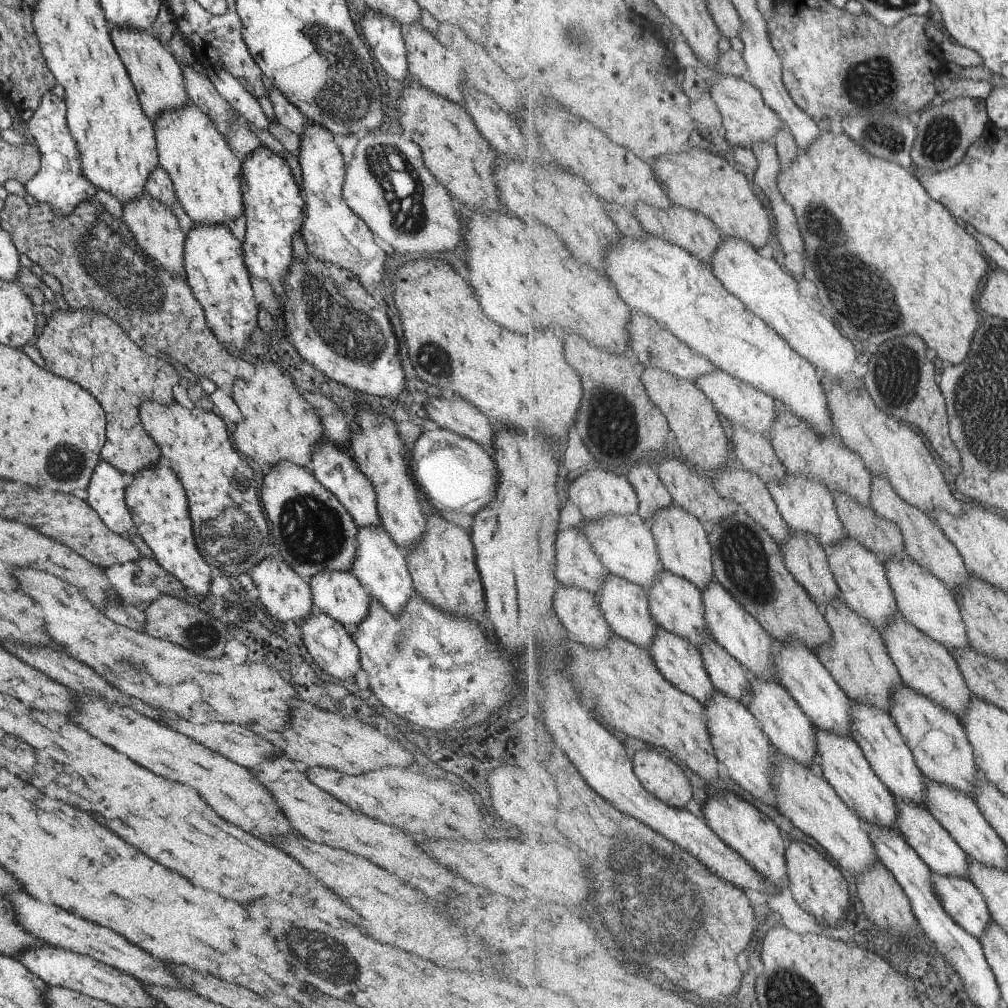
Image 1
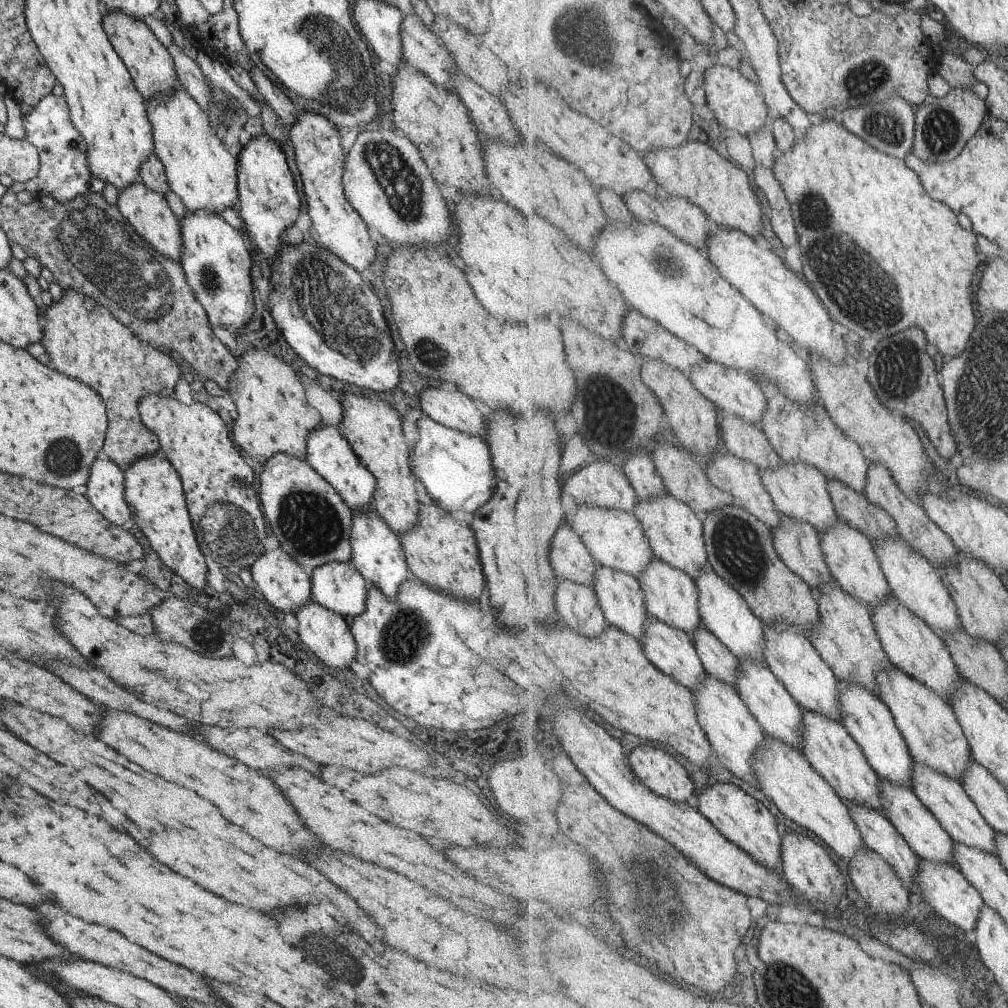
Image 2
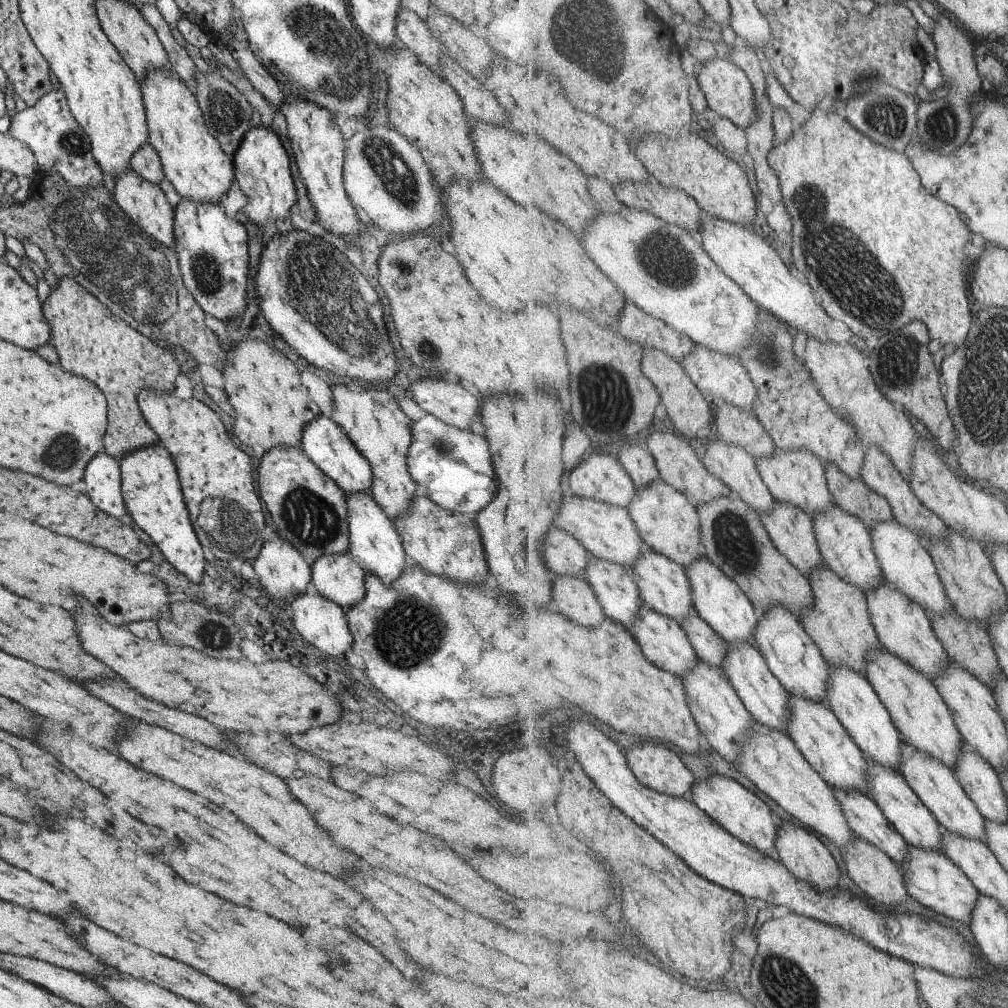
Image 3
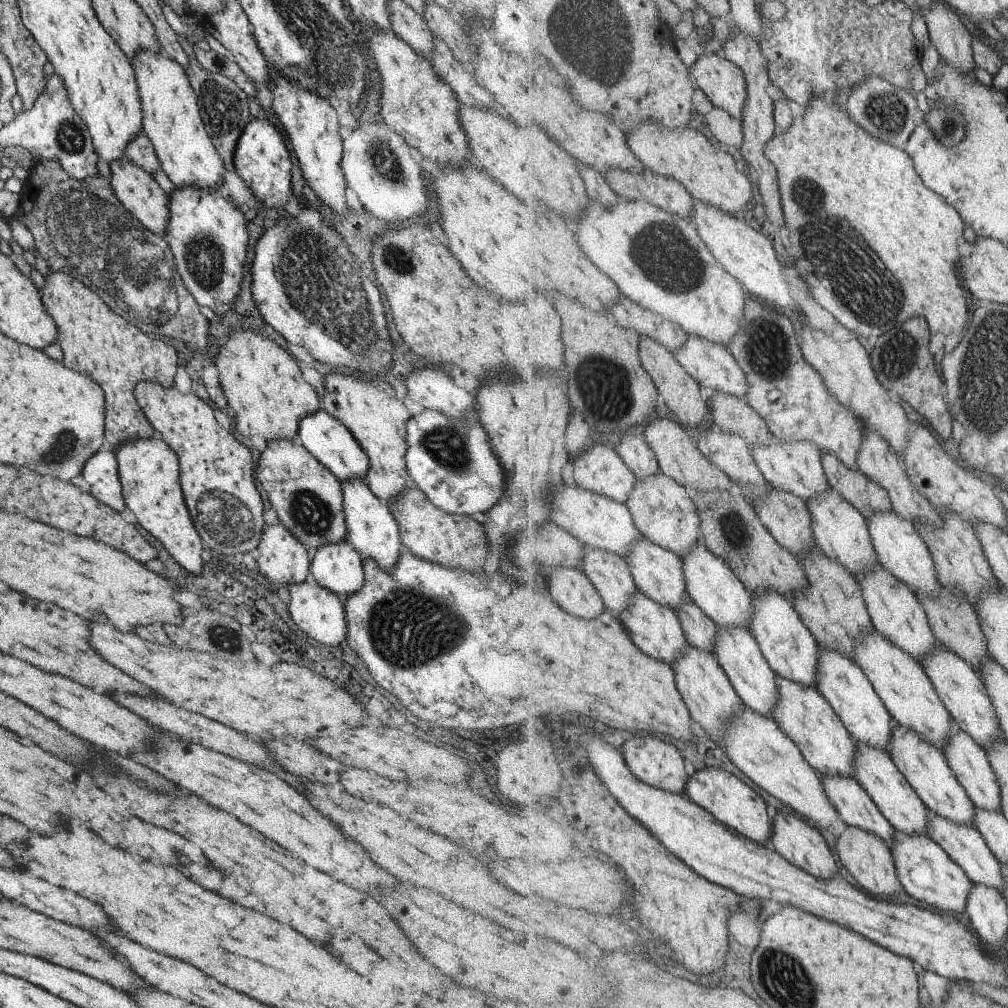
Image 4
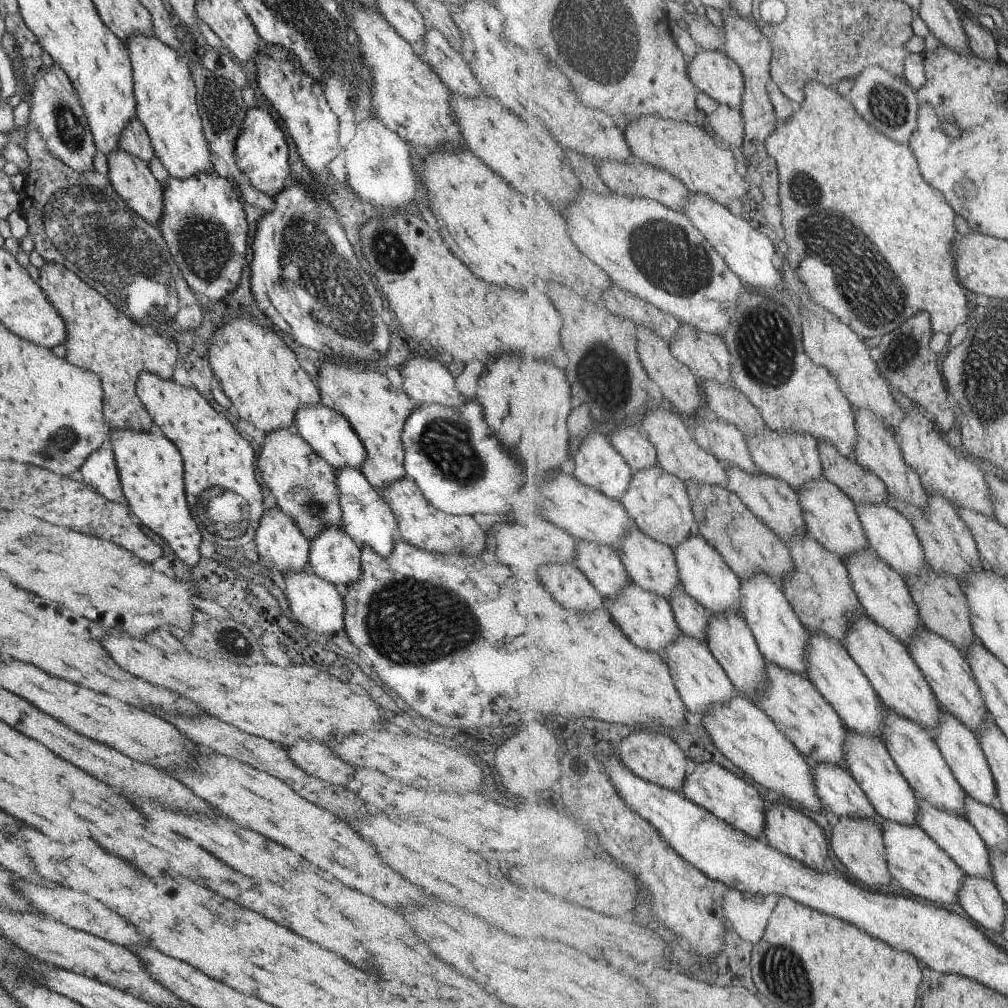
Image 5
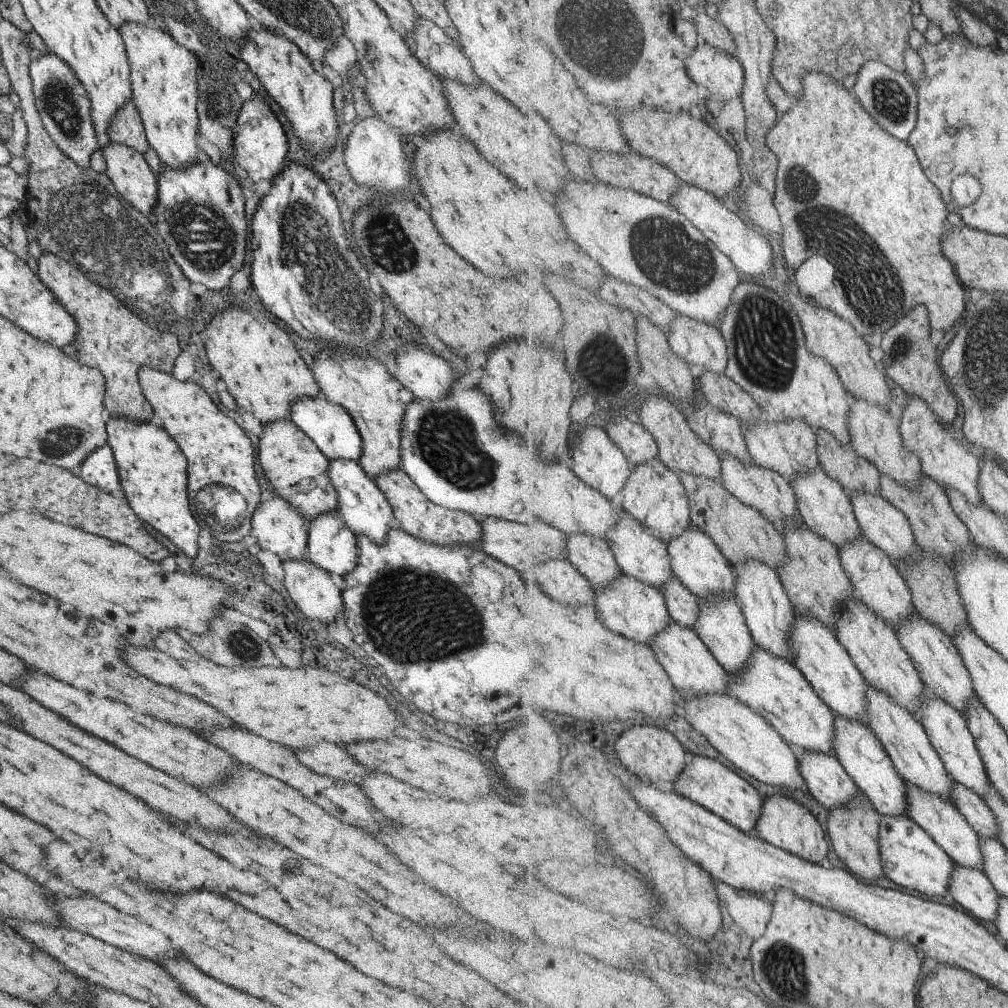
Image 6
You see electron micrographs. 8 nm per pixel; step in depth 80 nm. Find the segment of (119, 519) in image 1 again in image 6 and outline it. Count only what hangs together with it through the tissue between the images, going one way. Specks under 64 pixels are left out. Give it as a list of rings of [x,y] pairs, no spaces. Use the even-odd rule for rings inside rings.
[[[107,443],[98,446],[83,459],[79,465],[79,478],[108,493],[121,490],[112,450]]]

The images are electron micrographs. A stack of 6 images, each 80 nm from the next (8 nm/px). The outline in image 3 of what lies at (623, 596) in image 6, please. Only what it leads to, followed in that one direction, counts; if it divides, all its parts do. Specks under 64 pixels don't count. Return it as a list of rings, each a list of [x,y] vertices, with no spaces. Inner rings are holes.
[[[645,604],[640,608],[635,626],[631,625],[627,629],[636,637],[644,655],[651,662],[669,672],[683,676],[685,673],[691,673],[692,668],[701,661],[682,624]]]

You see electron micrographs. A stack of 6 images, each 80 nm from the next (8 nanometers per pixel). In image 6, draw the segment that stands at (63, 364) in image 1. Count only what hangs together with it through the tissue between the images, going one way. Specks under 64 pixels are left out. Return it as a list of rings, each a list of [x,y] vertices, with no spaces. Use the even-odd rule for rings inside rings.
[[[43,251],[36,262],[41,282],[75,319],[78,329],[71,344],[78,352],[77,360],[97,369],[104,376],[102,403],[106,416],[125,417],[132,421],[154,421],[151,405],[140,389],[137,373],[140,366],[169,373],[175,357],[180,353],[175,335],[149,325],[113,293],[95,284],[73,263],[68,263],[56,254]]]

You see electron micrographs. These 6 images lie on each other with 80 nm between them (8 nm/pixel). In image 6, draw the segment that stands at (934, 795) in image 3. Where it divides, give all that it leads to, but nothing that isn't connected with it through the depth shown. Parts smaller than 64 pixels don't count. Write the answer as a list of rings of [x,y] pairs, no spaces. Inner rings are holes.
[[[869,683],[867,700],[867,725],[881,739],[902,778],[920,789],[951,800],[953,778],[919,718],[907,707],[900,705],[890,694]]]

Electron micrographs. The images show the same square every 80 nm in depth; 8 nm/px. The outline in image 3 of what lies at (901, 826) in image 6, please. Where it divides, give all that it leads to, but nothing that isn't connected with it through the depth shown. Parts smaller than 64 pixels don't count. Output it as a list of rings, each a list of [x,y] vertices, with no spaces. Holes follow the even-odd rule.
[[[909,845],[908,860],[902,864],[901,869],[904,885],[914,900],[932,912],[941,913],[953,920],[961,920],[970,926],[981,892],[965,871],[962,871],[945,853],[941,850],[927,850]]]

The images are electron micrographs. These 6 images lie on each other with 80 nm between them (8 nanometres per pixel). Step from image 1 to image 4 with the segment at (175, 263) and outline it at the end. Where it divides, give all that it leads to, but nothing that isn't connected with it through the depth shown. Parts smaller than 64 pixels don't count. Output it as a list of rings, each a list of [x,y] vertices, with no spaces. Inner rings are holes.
[[[121,156],[108,163],[110,170],[110,187],[119,202],[153,234],[163,236],[166,222],[168,221],[168,196],[155,183],[151,175],[139,165],[132,164],[129,159]]]

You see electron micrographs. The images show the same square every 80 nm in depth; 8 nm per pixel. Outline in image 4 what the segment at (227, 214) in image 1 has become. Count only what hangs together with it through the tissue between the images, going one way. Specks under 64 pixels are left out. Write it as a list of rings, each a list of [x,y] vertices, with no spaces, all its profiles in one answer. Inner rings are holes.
[[[162,50],[137,51],[130,65],[134,70],[143,132],[153,145],[158,163],[175,187],[213,187],[223,176],[224,163],[214,151],[198,113],[197,101],[184,68]]]

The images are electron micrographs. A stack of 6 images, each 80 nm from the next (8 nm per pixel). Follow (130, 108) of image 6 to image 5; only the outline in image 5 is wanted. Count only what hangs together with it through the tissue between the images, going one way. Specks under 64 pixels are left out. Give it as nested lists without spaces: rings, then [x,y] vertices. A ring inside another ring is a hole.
[[[136,116],[131,117],[124,124],[121,133],[118,136],[118,148],[148,164],[149,160],[154,156],[154,152],[141,121]]]

